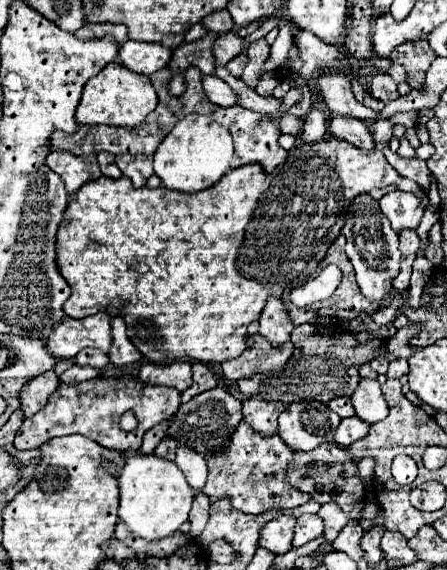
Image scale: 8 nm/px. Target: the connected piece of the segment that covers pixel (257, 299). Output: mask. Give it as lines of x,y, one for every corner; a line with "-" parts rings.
323,139
317,143
301,143
289,151
287,163
281,167
275,167
273,173
267,173
259,163
243,165
239,169
231,169
219,183
213,187
199,191
199,193
181,193
181,191
169,191
167,187
139,187
135,189
125,175
121,179
109,179
109,177
99,177
95,181
85,183
69,201
63,223
57,233
57,267
65,281
69,283
73,295
65,301
63,311
69,317
89,317
91,313
105,311
107,315
121,315
127,323
127,337
133,341
133,345
141,351
143,357
147,357
151,363
167,363
167,361
177,361
177,359
187,359
187,361
203,361
203,363
223,363
227,359
239,357
245,351
245,335
247,335
247,325
251,321
257,321
267,297
277,297
281,299
283,291
287,287
299,287
313,279
319,271
321,259
325,259
329,247
333,245
333,239
341,233
345,225
345,209
353,203
353,199
361,193
369,193
377,187
387,187
389,183
397,185
401,191
411,191
415,195
421,193
421,187
405,177
401,177
385,159
381,151
363,151
353,147
351,143
345,143
341,139

